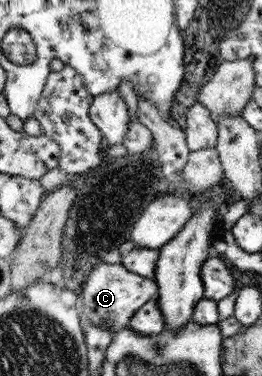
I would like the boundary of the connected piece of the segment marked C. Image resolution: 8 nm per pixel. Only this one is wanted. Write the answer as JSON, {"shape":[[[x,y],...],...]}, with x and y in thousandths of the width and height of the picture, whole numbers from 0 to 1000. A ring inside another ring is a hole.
{"shape":[[[389,694],[351,713],[302,777],[321,787],[321,832],[340,856],[424,880],[435,891],[485,870],[519,827],[557,803],[599,790],[599,753],[588,742],[546,739],[489,721],[462,699],[420,702]]]}

